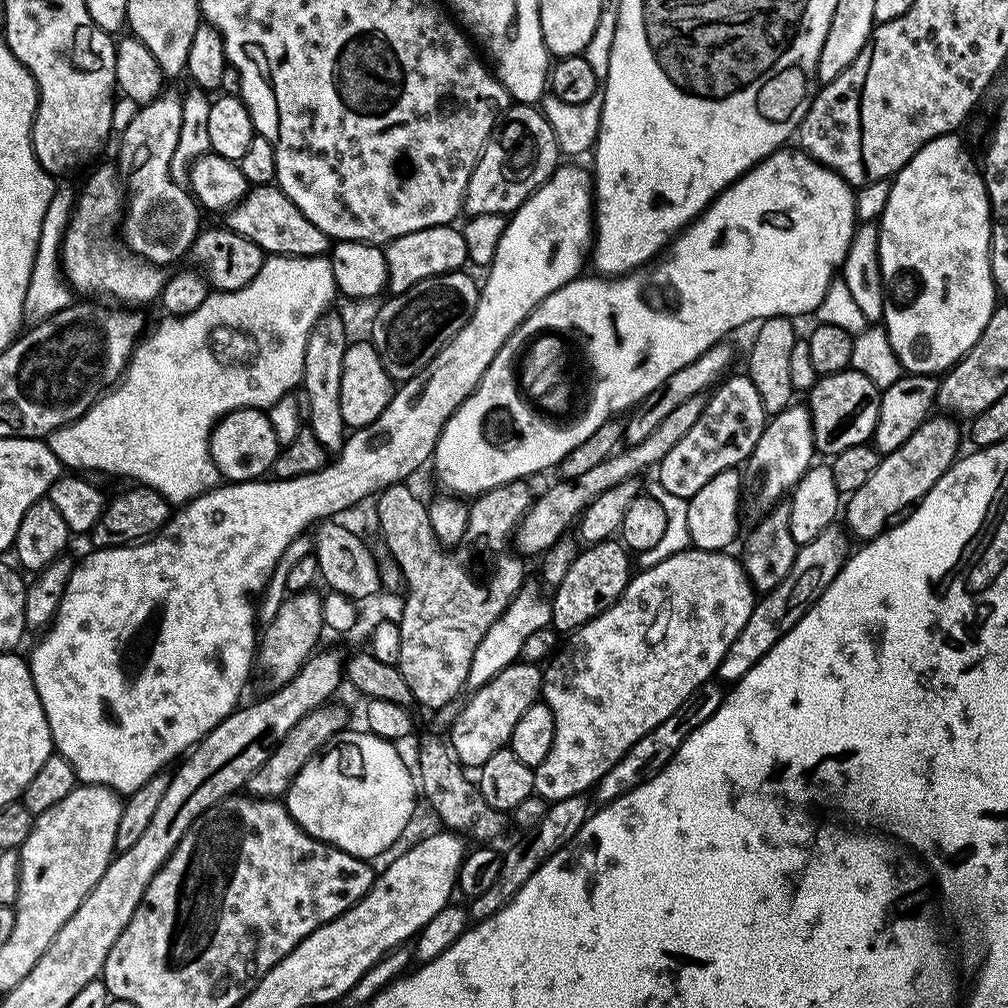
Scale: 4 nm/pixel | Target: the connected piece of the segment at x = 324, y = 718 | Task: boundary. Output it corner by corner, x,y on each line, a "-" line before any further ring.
329,702
324,707
316,708
310,714
306,714
302,722
298,722
298,726
294,726
294,730
290,730
290,734
286,734
286,738
280,740
266,758
266,762
262,762
262,766
258,766
254,774
250,774
246,785
247,795
262,800
271,800
285,795
294,777
310,762
312,756
319,752
328,740
334,739
349,727
347,710
336,703

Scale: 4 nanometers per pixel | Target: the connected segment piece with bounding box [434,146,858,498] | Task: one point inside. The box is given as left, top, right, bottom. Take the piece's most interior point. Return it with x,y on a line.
770,245

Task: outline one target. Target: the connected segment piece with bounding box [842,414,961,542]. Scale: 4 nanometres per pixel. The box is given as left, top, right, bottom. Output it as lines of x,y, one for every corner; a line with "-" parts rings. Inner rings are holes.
933,415
925,420
922,426
918,426
918,430
914,430
914,434
910,434
910,438
906,438
906,442
902,442
902,446
898,446
898,450
887,453
881,459
878,470
874,470
874,474
870,474
870,479
857,492
851,493
843,505
842,520
848,523
847,531
853,537
856,535
860,542
867,542
875,536
879,536
901,513
911,509
936,485
938,478
942,478
942,474
946,474
946,470
958,459
958,453
961,451
961,449
959,450
960,428
956,424
959,423
947,415

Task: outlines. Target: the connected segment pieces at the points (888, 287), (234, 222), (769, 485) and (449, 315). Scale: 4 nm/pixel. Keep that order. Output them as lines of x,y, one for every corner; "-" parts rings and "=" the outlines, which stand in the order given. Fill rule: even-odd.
949,134
926,142
926,146
922,146
922,150
918,150
918,154
914,154
914,158
910,158
910,162
906,162
906,166
902,166
902,170
891,177
890,198
886,198
886,210
882,210
878,221
877,250
884,298
882,324
903,371
907,373
938,376
947,372
973,348
998,304
998,293
992,276
992,205
988,203
984,177
977,169
976,172
972,169
972,160
958,137
959,135
=
275,183
257,184
249,187
247,194
233,208
228,209
226,219
228,219
226,220
226,227
232,232
242,234
242,238
257,244
266,254
274,256
322,256
330,248
328,236
322,234
322,230
318,230
318,226
314,226
314,222
310,222
306,218
306,214
302,214
302,210
298,210
298,206
294,206
294,202
290,202
290,198
286,198
286,194
282,194
282,190
277,188
=
793,403
792,407
782,410
777,416
771,417
765,423
762,438
754,446
754,450
748,455
748,459
742,465
740,477
740,507
745,521
755,522
771,512
777,504
781,503
795,488
796,483
806,474
806,470
812,467
814,457
817,455
815,439
812,437
812,420
809,409
803,403
=
464,270
444,272
440,276
426,278
414,286
410,286
410,290
406,290
402,294
389,295
388,301
377,310
376,321
372,324
370,342
378,350
378,354
382,358
382,366
386,366
388,375
392,377
393,381
403,382
414,374
418,374
418,370
422,370
422,366
426,366
426,362
430,362
430,358
434,358
434,354
438,354
438,350
442,350
442,346
446,346
446,342
450,342
450,338
454,338
454,334
458,334
458,330
462,330
462,326
466,326
466,322
470,322
470,318
474,314
474,306
478,306
480,289
478,280
467,276
466,273
467,271

